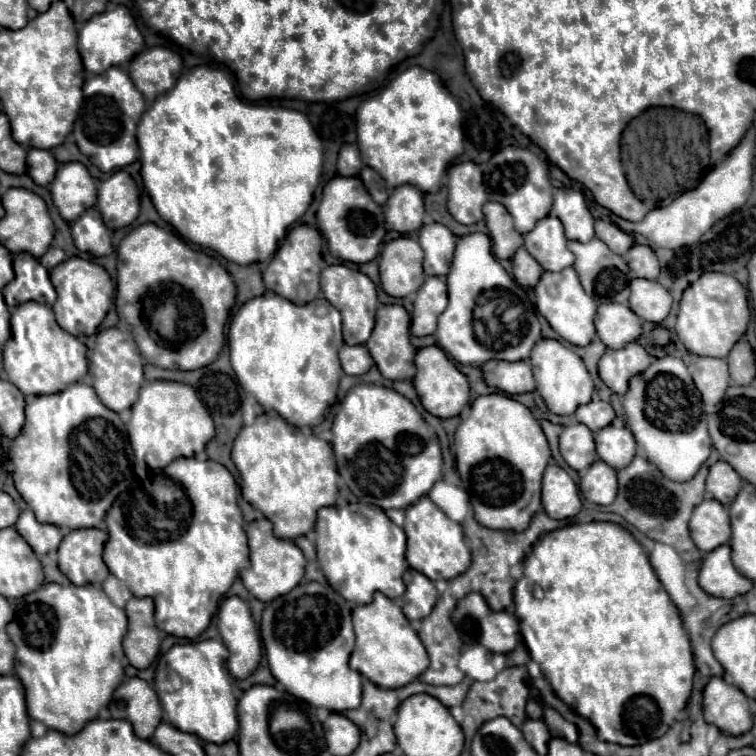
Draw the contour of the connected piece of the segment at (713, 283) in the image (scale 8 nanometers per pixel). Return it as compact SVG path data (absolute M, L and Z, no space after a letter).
M704 273L700 275L682 295L676 335L694 355L726 357L732 345L744 335L750 321L750 309L744 287L726 273Z

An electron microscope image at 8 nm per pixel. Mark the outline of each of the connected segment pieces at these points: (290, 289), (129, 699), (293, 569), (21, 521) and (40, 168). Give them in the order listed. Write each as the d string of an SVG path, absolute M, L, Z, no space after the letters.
M298 225L298 227L290 229L290 233L282 241L280 249L276 251L274 259L270 261L270 265L262 273L266 289L286 297L292 303L300 303L302 301L300 299L300 289L306 287L308 289L308 299L304 297L304 301L310 301L318 293L318 277L320 277L320 269L324 267L320 247L322 247L322 237L316 229L312 229L308 225Z
M132 677L116 689L114 699L126 703L124 719L132 723L134 733L142 739L150 739L162 721L162 705L156 691L146 681Z
M266 517L248 523L246 533L248 533L248 547L250 547L250 567L240 571L240 579L246 585L246 589L264 603L274 601L274 597L280 597L282 593L290 593L290 589L294 589L304 577L306 559L302 551L292 541L274 537L272 523Z
M24 509L20 513L16 521L16 529L38 557L46 555L48 551L56 551L64 537L64 531L60 527L50 523L40 523L30 509Z
M28 149L28 175L36 185L48 185L54 179L54 173L58 169L56 159L46 149Z

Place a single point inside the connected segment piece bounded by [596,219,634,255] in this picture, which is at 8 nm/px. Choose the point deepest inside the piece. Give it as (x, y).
(616, 239)

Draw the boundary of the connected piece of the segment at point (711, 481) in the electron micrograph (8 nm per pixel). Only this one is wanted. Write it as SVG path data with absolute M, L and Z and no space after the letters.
M716 461L710 467L708 479L706 479L706 491L722 505L730 505L734 501L734 497L740 491L740 485L742 485L742 479L726 461Z

